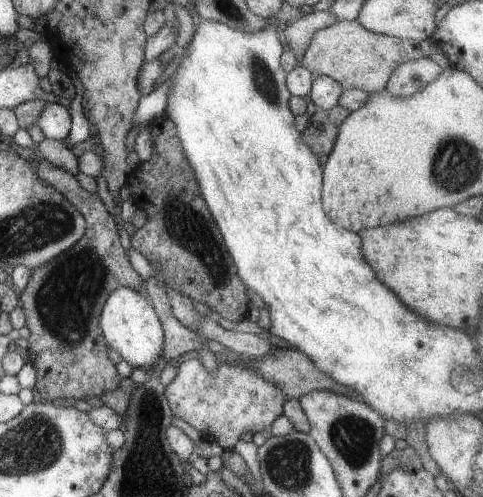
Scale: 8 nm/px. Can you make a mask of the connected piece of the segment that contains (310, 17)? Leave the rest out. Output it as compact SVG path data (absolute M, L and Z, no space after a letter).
M327 9L303 14L286 25L284 28L286 44L296 56L296 66L300 66L300 58L303 56L313 34L335 21L337 21L335 15L331 14L331 11Z

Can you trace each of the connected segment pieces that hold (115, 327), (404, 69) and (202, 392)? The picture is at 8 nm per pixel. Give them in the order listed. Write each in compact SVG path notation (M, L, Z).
M117 287L104 302L99 326L109 348L119 353L122 360L144 371L162 365L160 355L164 345L164 332L147 296L127 287Z
M422 56L397 66L389 75L385 88L394 97L410 97L429 84L441 71L435 62Z
M218 355L215 374L206 372L201 361L195 358L179 364L173 379L164 388L164 397L173 413L199 432L201 438L207 442L215 442L222 449L233 450L233 446L241 434L245 432L268 432L269 426L275 418L282 414L284 400L283 391L266 379L253 373L241 362L228 366L224 363L224 356Z

